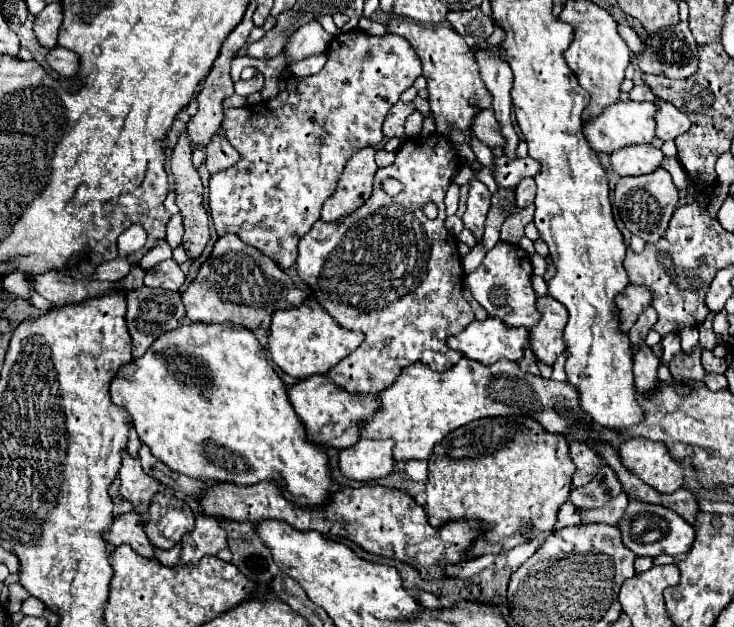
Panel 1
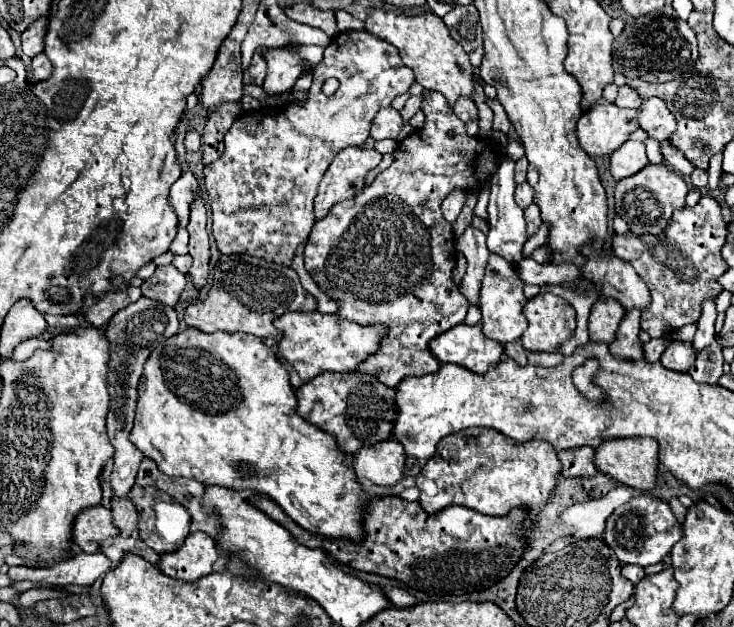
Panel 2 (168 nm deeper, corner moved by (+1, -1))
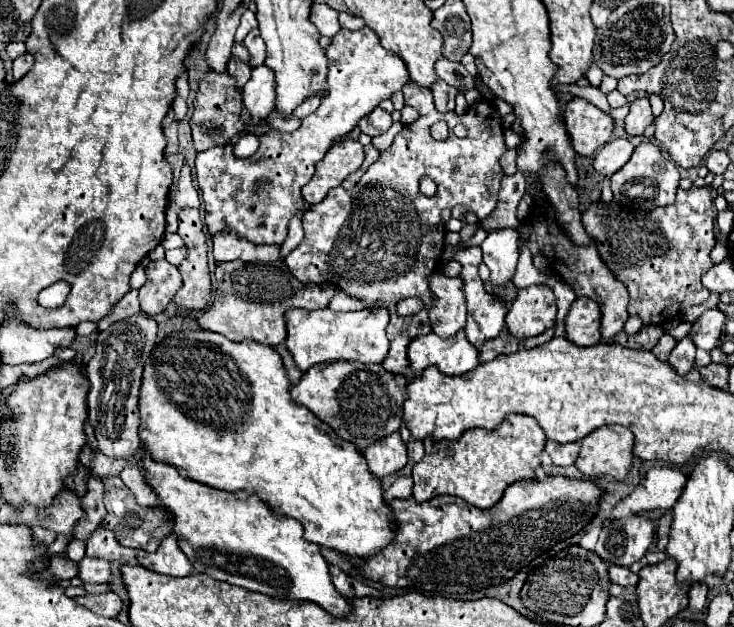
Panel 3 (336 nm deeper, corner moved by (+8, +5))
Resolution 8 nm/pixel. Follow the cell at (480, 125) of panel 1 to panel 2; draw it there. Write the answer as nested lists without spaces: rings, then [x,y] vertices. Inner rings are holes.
[[[459,98],[453,106],[453,112],[457,118],[461,118],[463,122],[467,120],[477,120],[477,108],[469,98]]]

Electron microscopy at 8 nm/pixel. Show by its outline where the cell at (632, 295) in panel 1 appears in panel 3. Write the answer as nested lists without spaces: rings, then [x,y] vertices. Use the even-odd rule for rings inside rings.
[[[576,298],[566,316],[566,336],[580,346],[592,346],[602,342],[600,334],[600,304],[592,298]]]

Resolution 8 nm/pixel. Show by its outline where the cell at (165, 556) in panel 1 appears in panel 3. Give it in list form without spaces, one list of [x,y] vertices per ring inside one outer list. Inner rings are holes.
[[[98,526],[88,542],[86,542],[86,554],[102,560],[118,560],[122,564],[136,564],[136,550],[122,546],[116,538],[116,534],[104,526]]]

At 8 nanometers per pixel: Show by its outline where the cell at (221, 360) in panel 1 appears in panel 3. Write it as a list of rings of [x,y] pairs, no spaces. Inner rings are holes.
[[[188,330],[188,334],[184,334],[184,332],[170,332],[168,336],[164,336],[162,342],[158,342],[158,346],[152,352],[152,358],[144,366],[138,410],[140,410],[138,436],[140,436],[142,444],[146,446],[148,454],[152,456],[152,460],[166,462],[166,464],[172,464],[172,466],[180,468],[178,472],[184,478],[190,478],[190,480],[208,484],[212,488],[228,490],[228,492],[234,492],[234,490],[256,492],[266,504],[272,504],[274,506],[274,512],[292,516],[298,522],[302,522],[308,542],[314,542],[314,544],[332,548],[332,550],[342,552],[342,554],[348,554],[348,556],[366,558],[366,556],[372,556],[374,552],[386,548],[392,542],[394,530],[396,530],[396,522],[394,522],[392,510],[388,508],[388,504],[382,498],[380,480],[378,478],[374,480],[374,476],[368,472],[366,460],[364,460],[364,456],[358,452],[358,448],[354,444],[348,444],[348,442],[340,440],[340,436],[336,436],[336,432],[328,424],[324,424],[308,408],[296,404],[290,398],[290,380],[288,380],[286,370],[282,366],[280,354],[272,346],[264,346],[260,342],[254,342],[254,340],[232,342],[226,336],[220,336],[220,334],[208,332],[208,330]]]

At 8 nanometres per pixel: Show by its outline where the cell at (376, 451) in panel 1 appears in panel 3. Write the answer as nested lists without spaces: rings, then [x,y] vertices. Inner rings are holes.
[[[398,432],[380,438],[376,444],[368,446],[364,450],[364,458],[368,462],[368,470],[376,478],[384,478],[388,474],[394,474],[402,470],[408,462],[406,446]]]

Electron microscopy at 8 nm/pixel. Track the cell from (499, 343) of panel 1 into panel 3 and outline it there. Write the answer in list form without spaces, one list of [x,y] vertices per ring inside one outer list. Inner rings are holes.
[[[458,330],[456,336],[450,338],[442,338],[434,332],[416,336],[416,340],[408,346],[408,360],[412,360],[414,376],[420,376],[420,372],[428,366],[438,366],[444,374],[460,376],[472,372],[480,364],[478,356],[478,348],[468,344],[464,330]]]

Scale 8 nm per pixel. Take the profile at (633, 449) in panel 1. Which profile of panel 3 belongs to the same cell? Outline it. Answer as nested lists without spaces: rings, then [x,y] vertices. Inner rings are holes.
[[[604,426],[582,440],[576,468],[586,476],[614,476],[622,482],[634,460],[634,434],[624,426]]]

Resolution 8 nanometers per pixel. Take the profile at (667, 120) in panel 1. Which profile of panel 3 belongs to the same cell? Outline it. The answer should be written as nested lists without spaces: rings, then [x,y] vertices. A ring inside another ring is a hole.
[[[636,98],[634,102],[630,102],[630,112],[626,116],[626,132],[632,136],[642,136],[644,130],[654,122],[652,116],[652,106],[650,100],[644,98]]]

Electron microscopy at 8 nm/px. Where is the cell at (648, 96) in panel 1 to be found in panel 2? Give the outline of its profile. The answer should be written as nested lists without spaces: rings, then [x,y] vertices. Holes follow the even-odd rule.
[[[621,86],[621,88],[619,88],[617,100],[615,100],[615,104],[617,104],[619,108],[639,108],[641,102],[643,102],[643,100],[639,98],[639,94],[637,94],[633,88],[629,88],[629,86]]]

